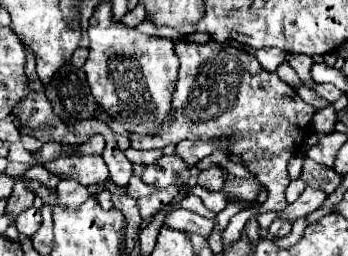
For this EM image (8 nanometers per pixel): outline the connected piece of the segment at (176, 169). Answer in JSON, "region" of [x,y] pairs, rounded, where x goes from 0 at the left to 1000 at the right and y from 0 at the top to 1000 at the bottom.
{"region":[[[468,605],[457,629],[417,652],[405,707],[445,730],[526,730],[543,699],[537,645],[509,605]]]}

